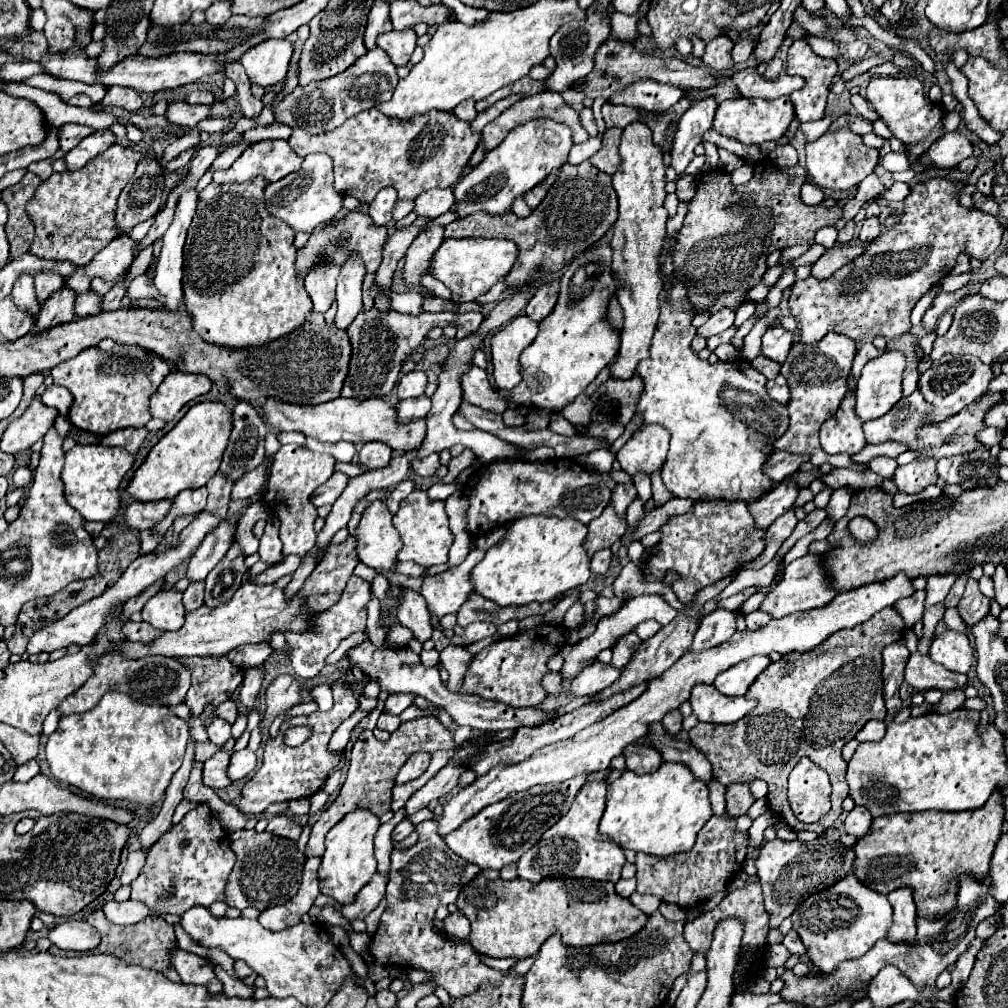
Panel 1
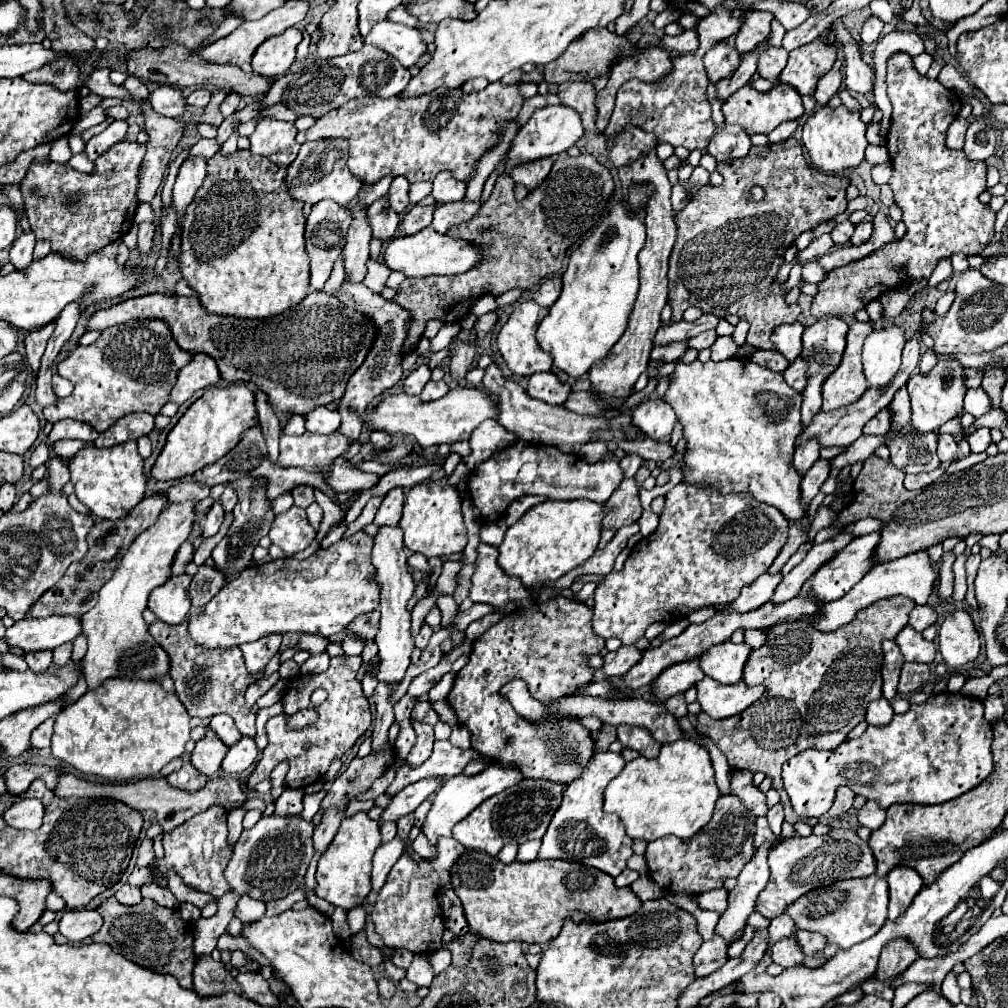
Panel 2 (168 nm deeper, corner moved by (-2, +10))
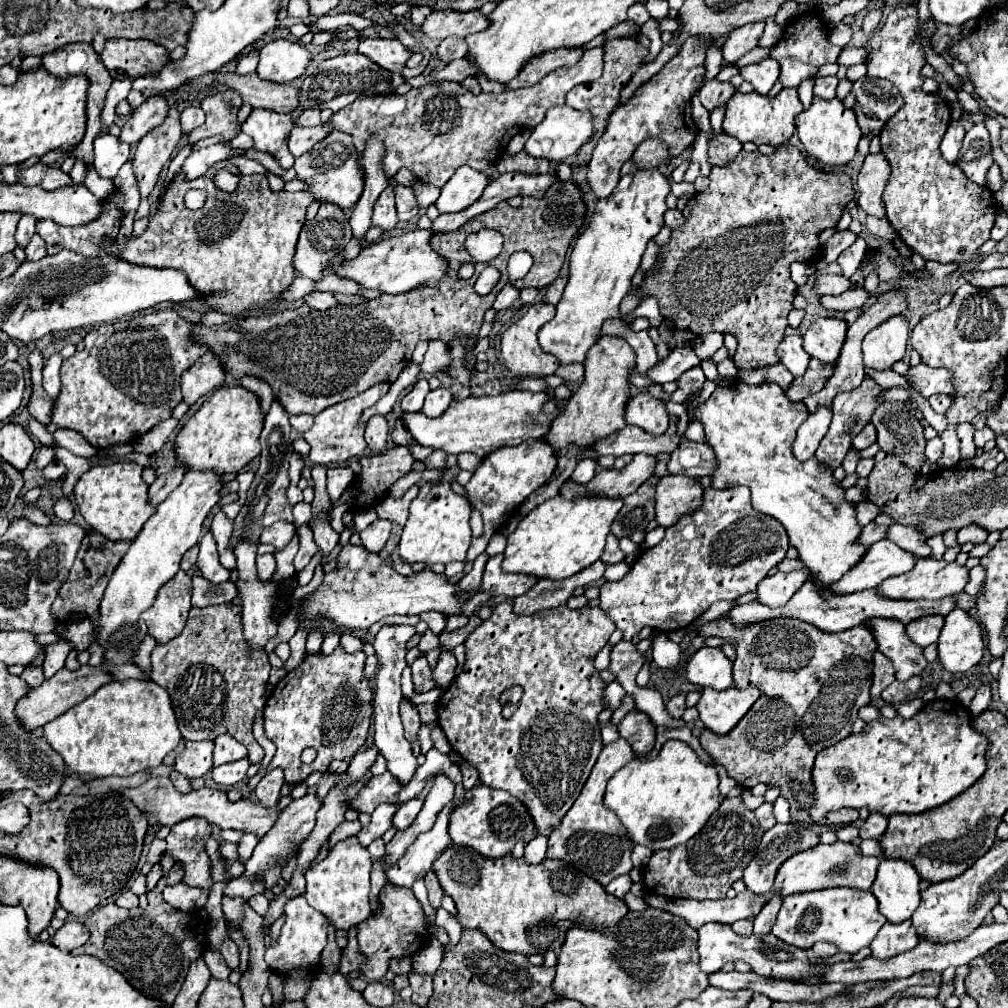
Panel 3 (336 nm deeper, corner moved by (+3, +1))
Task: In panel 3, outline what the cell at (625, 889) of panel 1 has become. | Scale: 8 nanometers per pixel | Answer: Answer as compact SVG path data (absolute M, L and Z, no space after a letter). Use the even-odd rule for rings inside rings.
M621 875L621 877L613 879L613 881L611 881L611 883L609 883L605 889L607 889L607 893L611 893L611 895L615 895L615 897L623 899L623 897L629 893L631 885L633 885L631 877L629 877L629 875Z

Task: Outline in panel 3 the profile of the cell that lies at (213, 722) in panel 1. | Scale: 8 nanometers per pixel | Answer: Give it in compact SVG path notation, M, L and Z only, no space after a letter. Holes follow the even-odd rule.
M223 733L221 737L215 737L215 751L213 751L215 765L231 763L237 759L243 759L245 755L247 755L247 749L235 737L229 737L227 733Z

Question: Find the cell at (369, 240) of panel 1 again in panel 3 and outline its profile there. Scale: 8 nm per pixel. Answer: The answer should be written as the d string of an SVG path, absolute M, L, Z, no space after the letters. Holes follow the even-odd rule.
M389 185L377 199L375 203L375 213L373 213L373 225L381 227L383 233L395 229L397 225L397 213L395 213L395 195L393 187Z

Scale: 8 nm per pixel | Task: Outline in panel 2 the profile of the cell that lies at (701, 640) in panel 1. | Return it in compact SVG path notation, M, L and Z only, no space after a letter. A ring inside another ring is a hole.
M768 572L762 574L758 580L754 580L754 584L748 584L746 588L742 588L740 596L732 602L728 612L732 612L732 610L750 612L750 610L760 608L762 604L766 604L772 598L772 594L774 594L776 586L782 582L782 578L784 578L782 572L778 572L778 574L768 574Z

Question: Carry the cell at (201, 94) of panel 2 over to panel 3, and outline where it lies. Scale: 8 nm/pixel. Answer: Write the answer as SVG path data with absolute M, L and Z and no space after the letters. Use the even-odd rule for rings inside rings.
M189 107L181 113L181 127L183 127L183 133L189 133L191 129L203 125L205 121L205 113L201 107Z

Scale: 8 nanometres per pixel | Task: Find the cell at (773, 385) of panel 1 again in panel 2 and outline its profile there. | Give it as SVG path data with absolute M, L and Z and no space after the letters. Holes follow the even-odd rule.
M798 358L796 362L792 362L792 364L786 368L786 372L784 372L786 384L792 386L796 392L802 392L802 390L806 388L806 380L808 380L806 370L808 370L808 362L806 362L806 360Z

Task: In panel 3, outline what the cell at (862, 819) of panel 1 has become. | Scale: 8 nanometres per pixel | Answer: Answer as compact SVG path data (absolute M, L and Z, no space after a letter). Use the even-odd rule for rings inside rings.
M871 813L865 823L861 825L859 829L859 837L861 839L869 839L869 837L875 837L875 839L881 839L881 835L885 833L887 829L887 817L883 817L881 813Z

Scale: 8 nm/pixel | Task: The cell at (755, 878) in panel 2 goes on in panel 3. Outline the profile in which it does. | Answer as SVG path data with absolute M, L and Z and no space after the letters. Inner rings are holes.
M777 823L769 831L765 831L761 845L751 859L751 863L743 871L743 881L749 891L757 889L771 889L777 869L785 859L793 853L811 849L817 845L819 837L813 827L807 825L781 825Z

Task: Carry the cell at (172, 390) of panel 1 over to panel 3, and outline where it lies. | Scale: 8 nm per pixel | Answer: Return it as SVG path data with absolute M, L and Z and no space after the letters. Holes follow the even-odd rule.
M205 353L203 357L199 357L199 361L195 361L181 375L183 401L187 405L193 405L203 395L207 395L207 393L215 391L217 387L221 387L223 379L225 379L225 371L223 371L219 359L213 357L211 353Z

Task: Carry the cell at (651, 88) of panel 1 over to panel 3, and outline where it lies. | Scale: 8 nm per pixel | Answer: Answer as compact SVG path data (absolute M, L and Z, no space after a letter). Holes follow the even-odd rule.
M619 37L619 39L609 39L605 43L605 69L603 75L589 83L589 85L577 85L575 89L571 89L567 93L567 105L573 109L581 109L581 111L589 111L593 117L593 129L597 135L601 135L605 131L607 119L611 115L611 111L617 107L617 97L621 93L621 89L625 87L625 81L629 81L629 77L633 77L633 73L643 65L645 57L649 55L649 49L639 45L635 41L635 37Z

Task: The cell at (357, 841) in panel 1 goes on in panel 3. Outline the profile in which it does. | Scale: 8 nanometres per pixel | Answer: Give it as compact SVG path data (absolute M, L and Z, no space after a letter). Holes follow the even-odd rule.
M347 837L345 841L335 843L329 849L329 855L325 861L315 865L305 873L307 889L305 899L307 903L321 911L337 929L349 929L353 925L359 925L371 915L369 907L369 873L371 873L373 859L369 857L367 847L363 847L357 837Z

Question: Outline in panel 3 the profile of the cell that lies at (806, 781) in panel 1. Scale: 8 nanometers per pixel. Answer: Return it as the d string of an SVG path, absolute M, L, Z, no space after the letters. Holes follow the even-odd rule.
M935 699L911 719L881 717L881 721L867 723L861 733L849 735L847 739L823 749L817 753L811 769L813 791L809 793L799 781L789 781L789 789L797 805L801 805L801 809L805 809L815 823L819 823L825 813L841 807L867 807L869 811L881 813L885 817L893 813L923 813L951 801L969 789L985 773L985 753L987 739L973 729L969 711L957 699L947 701L945 711L945 701Z

